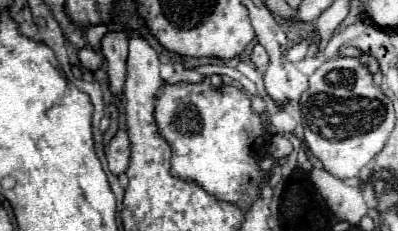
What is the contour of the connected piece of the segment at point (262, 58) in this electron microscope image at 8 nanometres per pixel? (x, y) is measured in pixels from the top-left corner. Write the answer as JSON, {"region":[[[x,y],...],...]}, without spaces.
{"region":[[[260,44],[254,46],[250,58],[252,58],[252,64],[254,64],[256,68],[266,68],[266,66],[268,66],[268,54],[266,54],[266,50],[264,50]]]}

